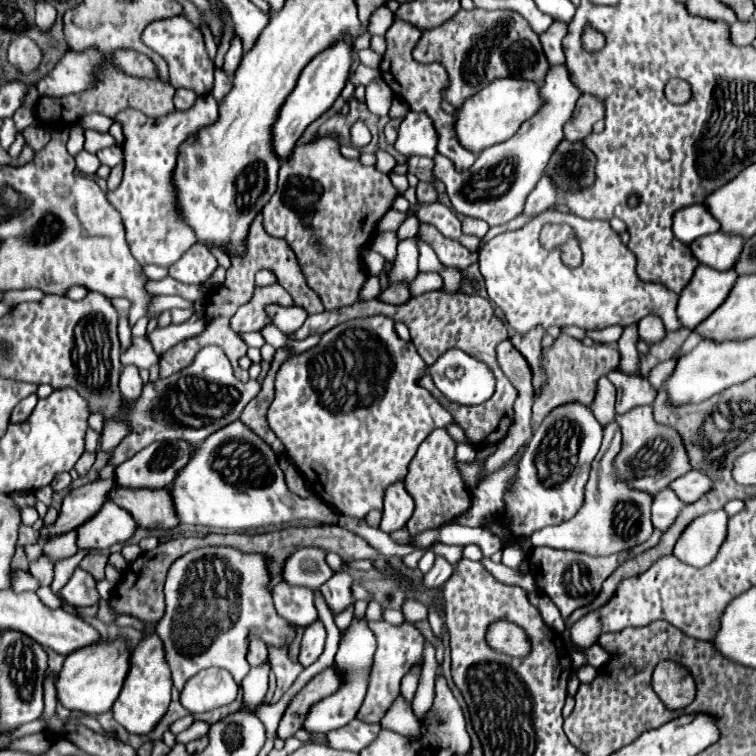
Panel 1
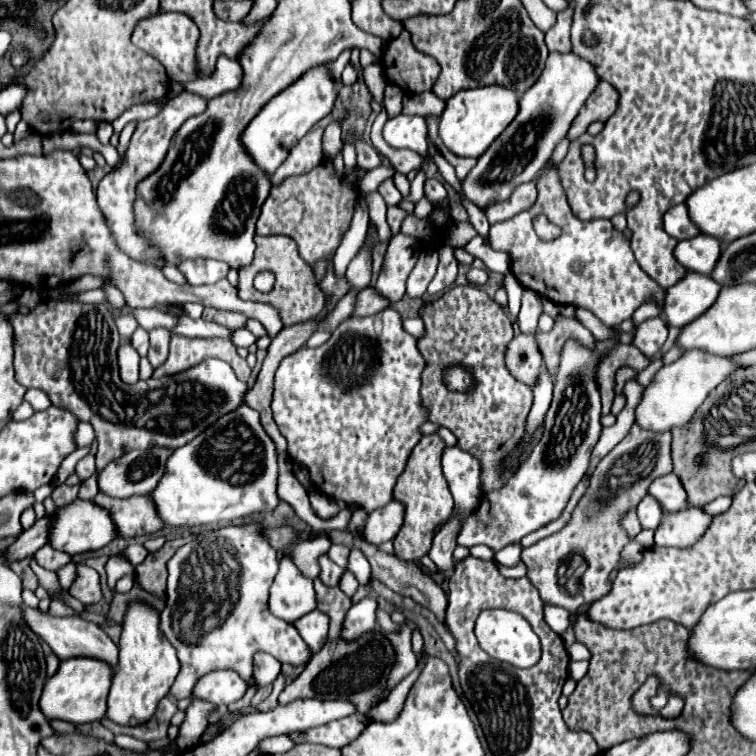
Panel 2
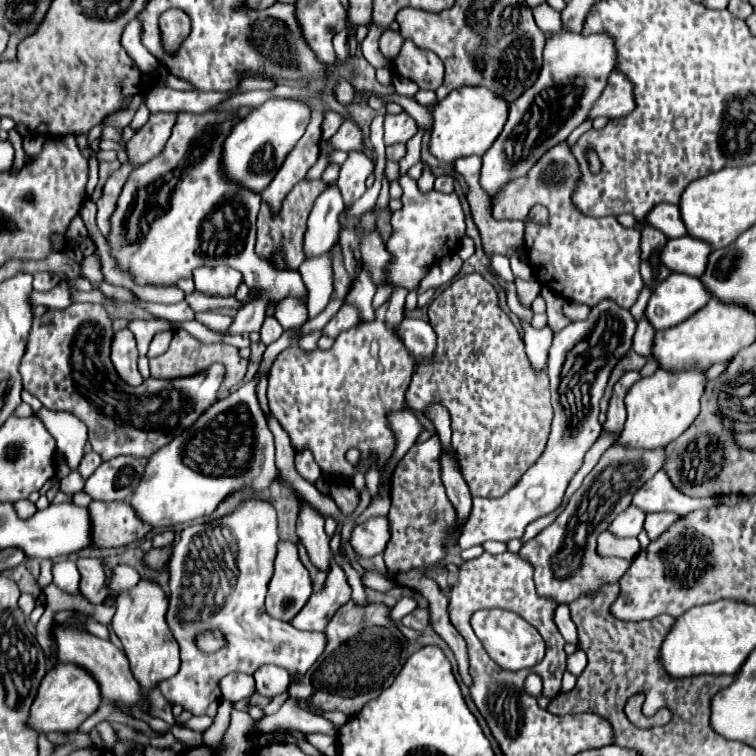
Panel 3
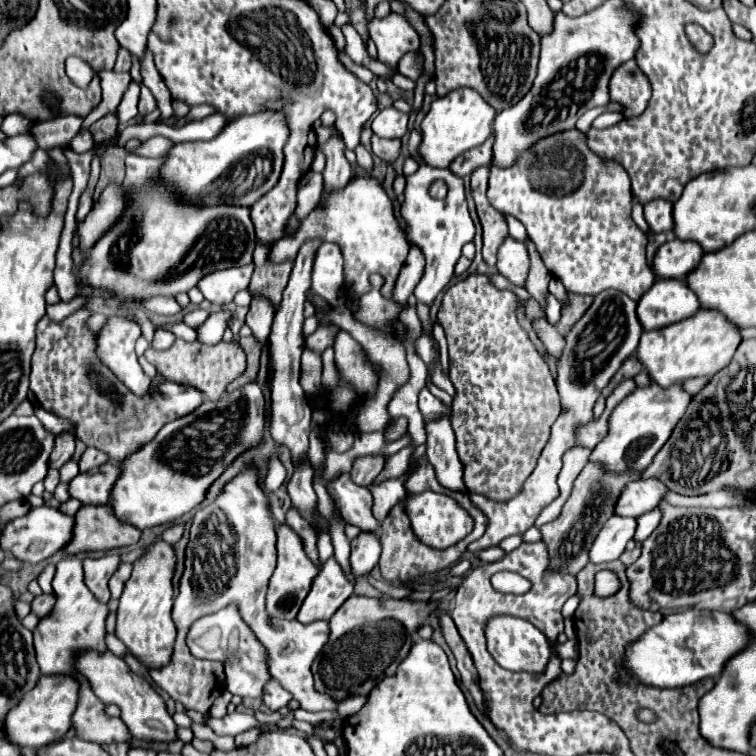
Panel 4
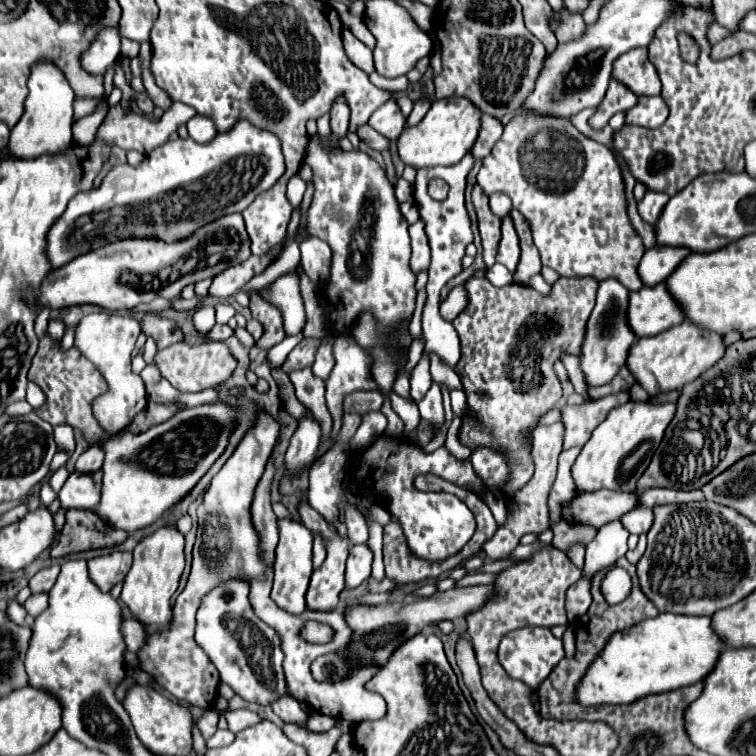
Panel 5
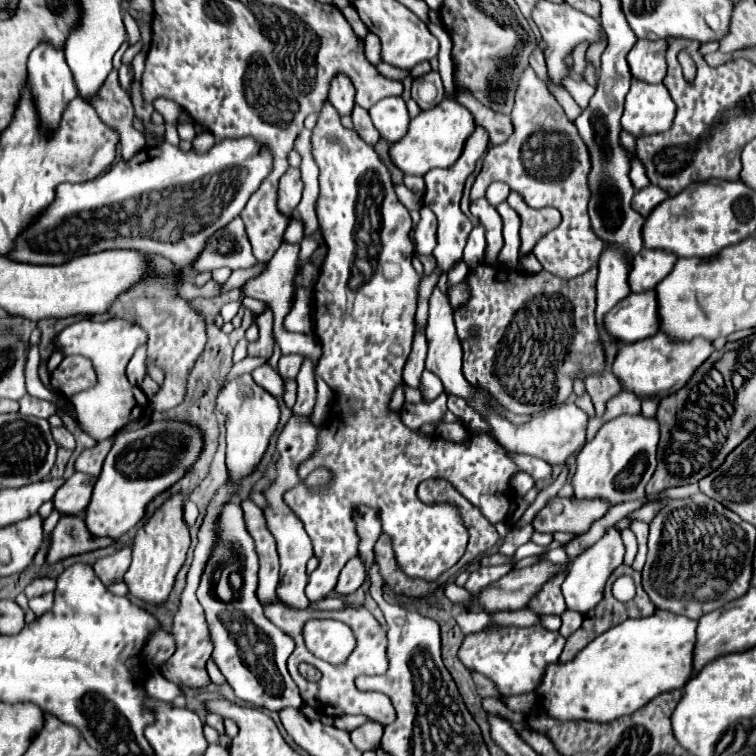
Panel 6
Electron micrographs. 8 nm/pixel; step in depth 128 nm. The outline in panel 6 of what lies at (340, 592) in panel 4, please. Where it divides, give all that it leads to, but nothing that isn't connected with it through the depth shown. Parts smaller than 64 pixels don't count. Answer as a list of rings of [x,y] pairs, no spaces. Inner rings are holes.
[[[326,100],[322,110],[318,112],[318,122],[312,132],[312,154],[316,156],[316,164],[320,168],[320,196],[316,202],[316,214],[328,246],[324,278],[318,278],[314,286],[314,334],[322,346],[316,376],[320,376],[332,388],[334,404],[330,408],[330,420],[322,428],[318,428],[318,440],[312,456],[298,464],[298,478],[304,480],[306,474],[310,474],[312,470],[326,466],[334,472],[334,484],[330,492],[328,488],[320,492],[310,492],[300,482],[298,486],[284,492],[284,502],[302,520],[306,534],[312,538],[314,556],[320,562],[318,568],[310,574],[306,586],[308,600],[316,602],[318,598],[326,598],[334,590],[344,564],[350,558],[358,556],[360,536],[356,532],[352,516],[358,506],[370,506],[380,514],[382,534],[388,534],[392,538],[392,550],[402,572],[410,578],[434,582],[440,574],[444,574],[460,560],[460,546],[456,540],[438,538],[436,526],[432,536],[432,522],[430,518],[426,518],[426,512],[420,512],[420,500],[416,496],[418,484],[428,478],[444,478],[470,504],[480,508],[480,512],[484,512],[490,524],[498,524],[506,520],[508,506],[514,500],[510,480],[514,478],[514,474],[520,472],[520,468],[516,466],[512,456],[498,444],[498,440],[486,432],[468,434],[468,440],[464,442],[450,442],[438,436],[424,434],[420,430],[410,430],[408,426],[404,426],[400,412],[390,410],[388,404],[394,388],[402,380],[404,360],[408,358],[414,334],[416,288],[420,274],[416,274],[410,264],[412,246],[408,240],[408,232],[412,228],[412,218],[410,212],[396,198],[394,186],[390,182],[390,172],[378,158],[374,146],[364,142],[356,130],[348,130],[342,126],[340,114],[330,104],[330,100]],[[420,516],[426,522],[426,530],[420,530]]]

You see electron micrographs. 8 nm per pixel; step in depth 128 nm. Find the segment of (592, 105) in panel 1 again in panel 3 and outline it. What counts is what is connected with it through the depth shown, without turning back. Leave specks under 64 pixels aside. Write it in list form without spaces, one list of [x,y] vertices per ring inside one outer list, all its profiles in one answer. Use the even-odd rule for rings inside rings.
[[[614,70],[608,78],[608,84],[600,96],[600,100],[592,106],[590,118],[608,116],[608,118],[624,118],[636,108],[634,102],[634,84],[620,72]]]

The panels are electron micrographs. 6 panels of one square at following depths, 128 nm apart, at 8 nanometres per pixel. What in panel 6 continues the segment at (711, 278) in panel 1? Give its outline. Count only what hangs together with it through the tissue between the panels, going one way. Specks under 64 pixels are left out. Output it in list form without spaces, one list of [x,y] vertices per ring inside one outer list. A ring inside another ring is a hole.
[[[648,290],[626,296],[604,316],[602,328],[618,342],[636,342],[656,334],[656,292]]]

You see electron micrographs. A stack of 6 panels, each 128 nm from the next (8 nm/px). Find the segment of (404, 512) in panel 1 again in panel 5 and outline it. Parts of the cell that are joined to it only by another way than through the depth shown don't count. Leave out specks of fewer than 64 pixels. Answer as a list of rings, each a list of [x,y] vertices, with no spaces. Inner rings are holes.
[[[366,544],[350,546],[350,556],[346,564],[346,588],[356,588],[370,578],[372,552]]]

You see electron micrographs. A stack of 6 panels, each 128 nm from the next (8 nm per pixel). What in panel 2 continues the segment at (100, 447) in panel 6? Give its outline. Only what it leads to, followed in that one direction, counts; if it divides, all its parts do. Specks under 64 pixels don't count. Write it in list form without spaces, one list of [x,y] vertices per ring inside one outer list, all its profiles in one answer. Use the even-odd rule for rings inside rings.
[[[92,454],[84,456],[84,458],[76,464],[76,474],[78,474],[78,478],[80,478],[82,482],[96,474],[96,464],[94,464],[94,456],[92,456]]]

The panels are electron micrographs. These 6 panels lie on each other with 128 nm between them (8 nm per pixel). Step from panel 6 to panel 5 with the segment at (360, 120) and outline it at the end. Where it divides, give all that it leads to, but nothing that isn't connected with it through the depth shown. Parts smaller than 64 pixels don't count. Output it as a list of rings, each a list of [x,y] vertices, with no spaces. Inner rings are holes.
[[[368,124],[361,126],[357,130],[359,138],[374,150],[384,150],[388,148],[388,138],[382,136]]]

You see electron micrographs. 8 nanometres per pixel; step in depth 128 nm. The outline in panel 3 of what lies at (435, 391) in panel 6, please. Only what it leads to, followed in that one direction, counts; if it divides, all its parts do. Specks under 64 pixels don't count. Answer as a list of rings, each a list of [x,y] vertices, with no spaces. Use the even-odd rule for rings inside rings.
[[[442,452],[440,464],[442,464],[442,482],[446,488],[446,494],[458,512],[458,520],[462,522],[468,518],[470,508],[472,508],[472,496],[470,496],[468,484],[464,480],[454,456],[450,456],[448,452]]]

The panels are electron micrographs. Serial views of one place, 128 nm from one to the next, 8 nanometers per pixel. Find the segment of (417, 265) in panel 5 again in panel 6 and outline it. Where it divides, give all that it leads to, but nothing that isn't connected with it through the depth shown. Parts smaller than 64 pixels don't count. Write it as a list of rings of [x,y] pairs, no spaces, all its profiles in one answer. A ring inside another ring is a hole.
[[[422,206],[420,210],[420,222],[414,232],[416,240],[416,252],[418,254],[430,254],[436,246],[436,216],[428,206]]]

